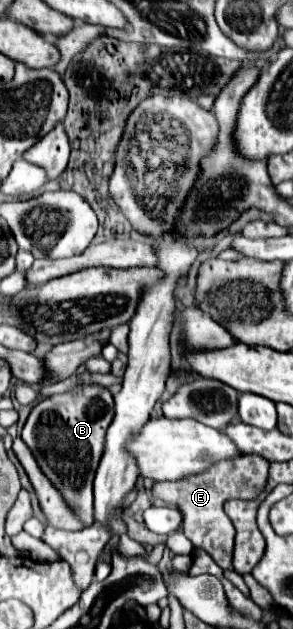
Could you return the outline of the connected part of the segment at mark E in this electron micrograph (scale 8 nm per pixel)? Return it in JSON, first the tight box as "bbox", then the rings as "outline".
{"bbox":[154,455,270,569],"outline":[[[238,455],[234,459],[224,459],[210,465],[206,471],[198,475],[190,475],[178,481],[154,483],[154,497],[162,499],[168,505],[174,505],[184,515],[184,535],[192,541],[192,545],[206,549],[212,559],[222,569],[232,569],[232,553],[234,553],[234,525],[224,513],[224,503],[228,499],[254,499],[264,491],[268,479],[270,463],[260,455]]]}

